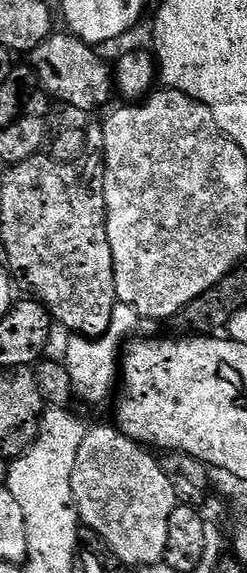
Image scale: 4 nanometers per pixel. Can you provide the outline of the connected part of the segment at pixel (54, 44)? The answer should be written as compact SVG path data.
M53 32L47 40L30 52L30 65L38 80L44 85L49 99L57 103L74 104L74 108L95 111L95 106L104 106L114 94L114 70L107 66L93 47L71 32Z

